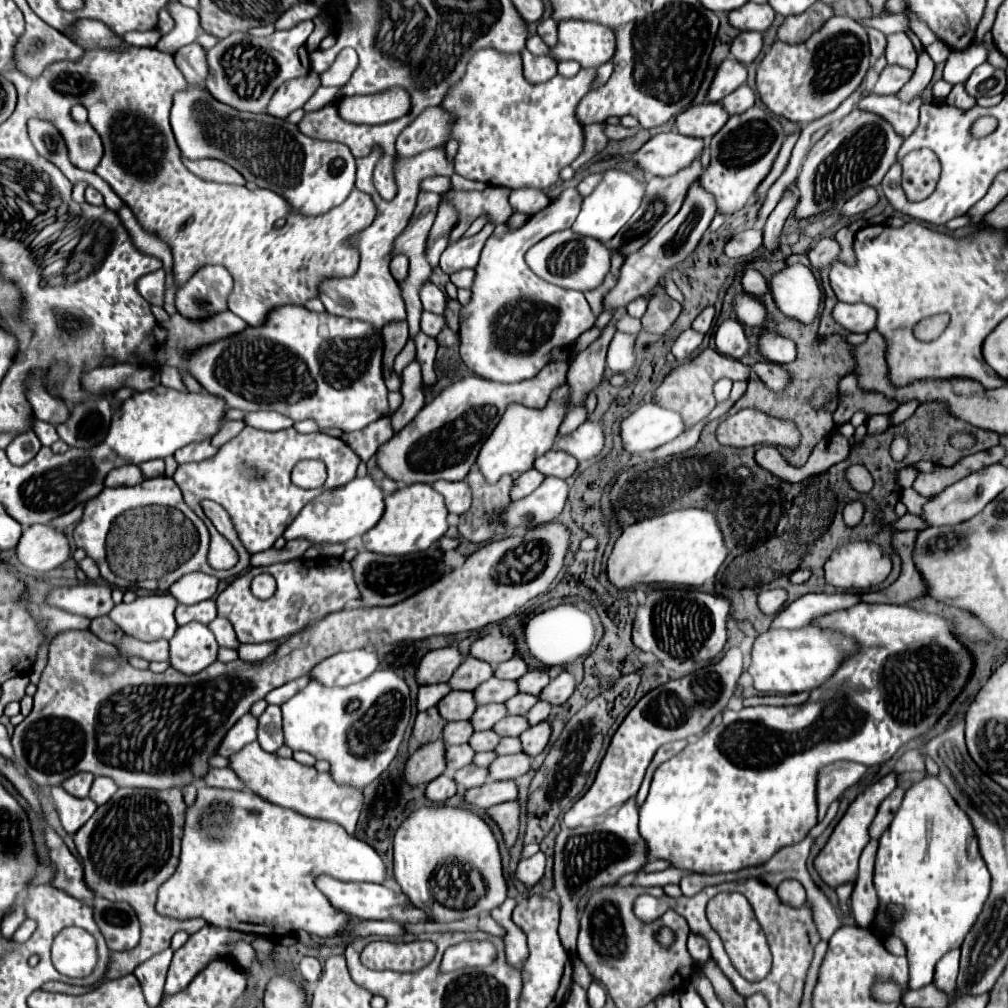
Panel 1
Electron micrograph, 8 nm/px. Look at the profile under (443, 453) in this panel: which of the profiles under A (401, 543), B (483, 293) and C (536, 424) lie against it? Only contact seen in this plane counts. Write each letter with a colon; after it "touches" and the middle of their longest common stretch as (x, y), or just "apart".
A: touches (414, 483)
B: touches (510, 382)
C: touches (507, 407)

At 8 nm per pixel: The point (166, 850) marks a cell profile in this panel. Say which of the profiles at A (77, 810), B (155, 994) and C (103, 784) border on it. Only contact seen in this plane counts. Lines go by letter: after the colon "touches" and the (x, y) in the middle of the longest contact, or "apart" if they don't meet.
A: touches (85, 822)
B: touches (149, 958)
C: touches (109, 798)

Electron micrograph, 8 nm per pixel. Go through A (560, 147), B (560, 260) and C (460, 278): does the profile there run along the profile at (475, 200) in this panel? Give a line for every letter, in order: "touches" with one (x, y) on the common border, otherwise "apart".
A: touches (500, 186)
B: apart
C: apart

